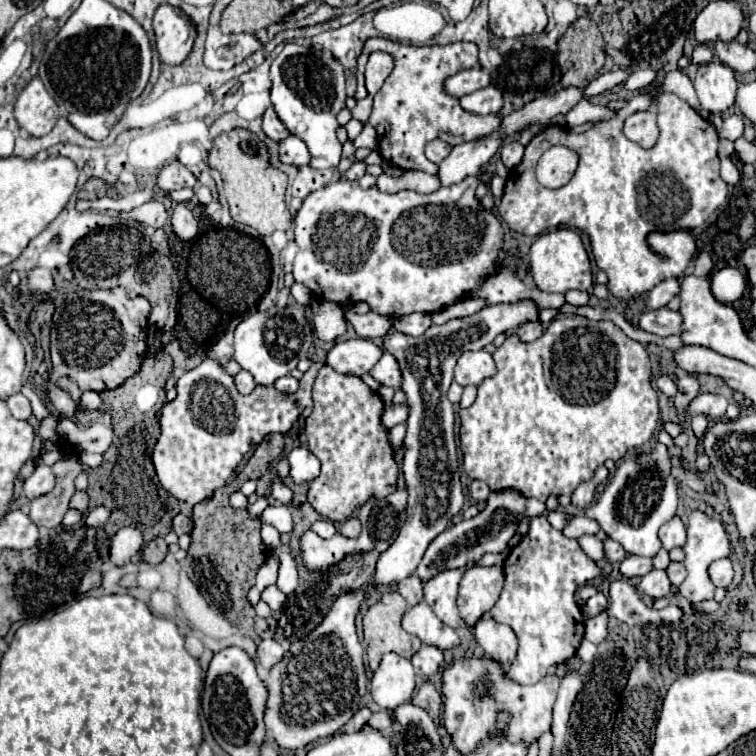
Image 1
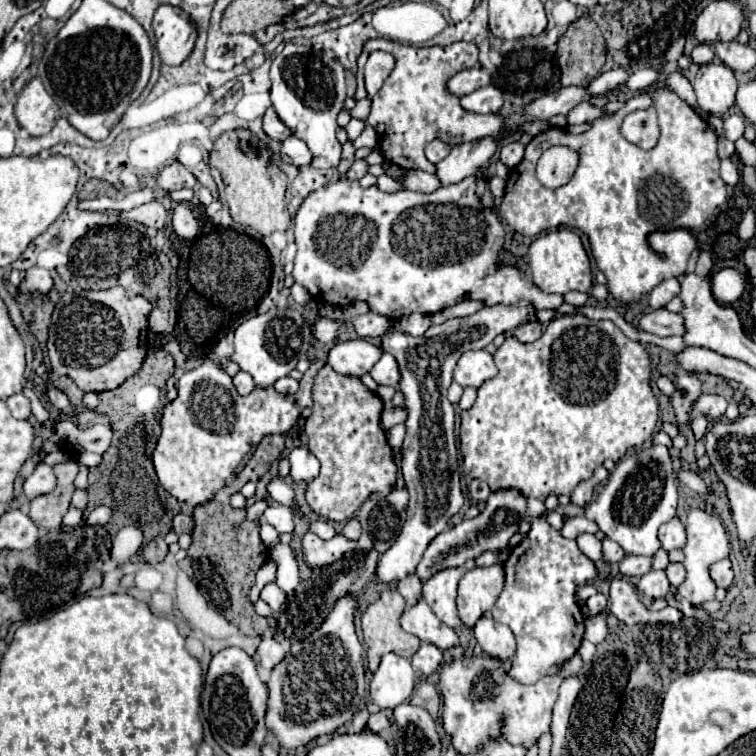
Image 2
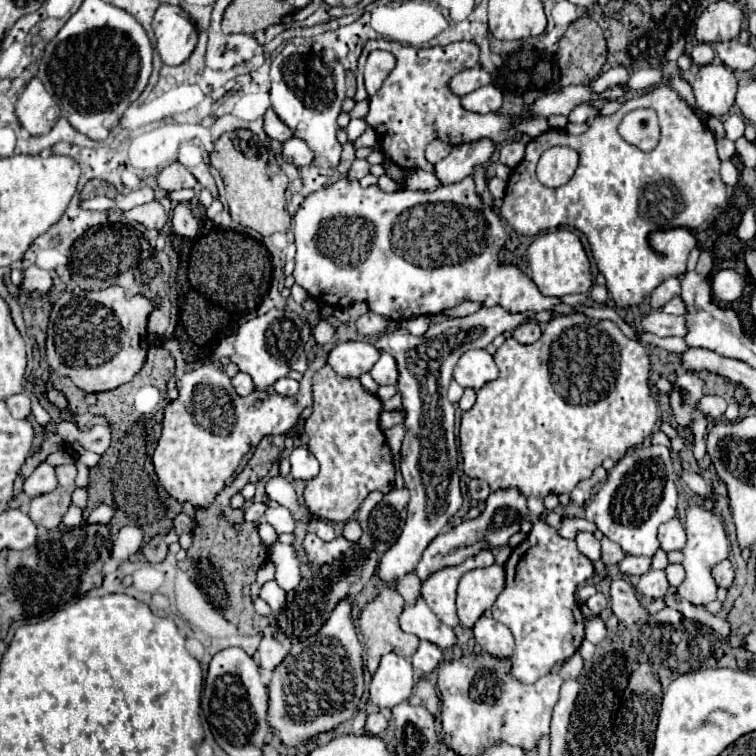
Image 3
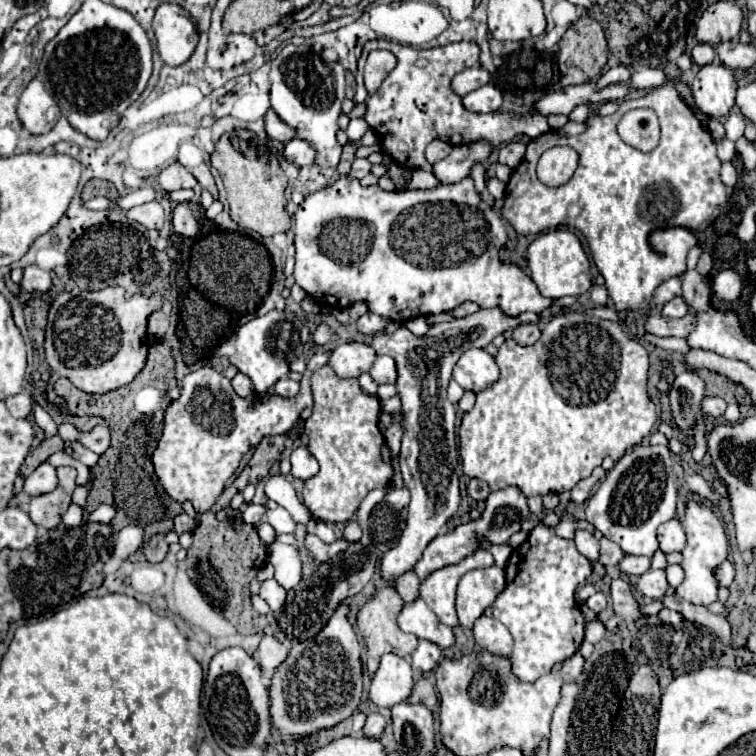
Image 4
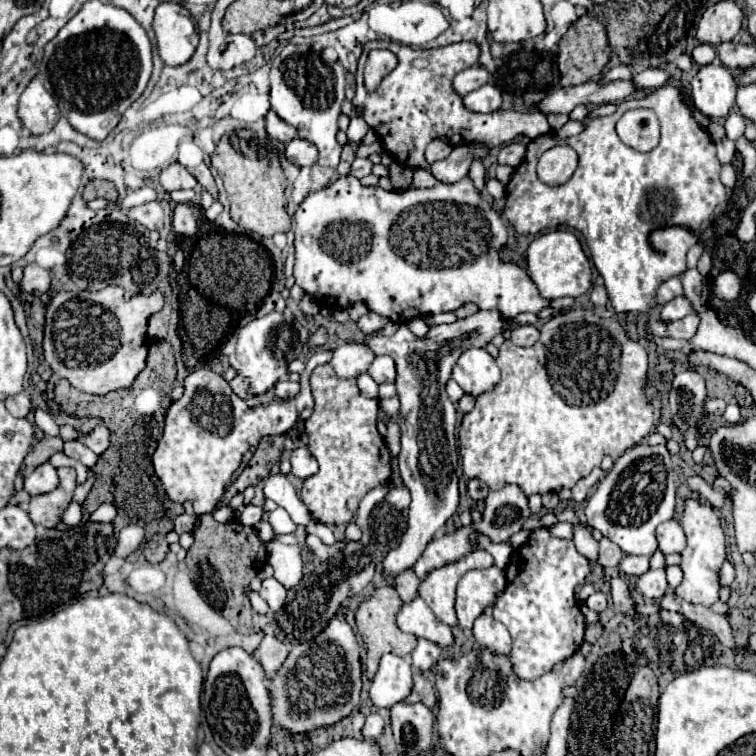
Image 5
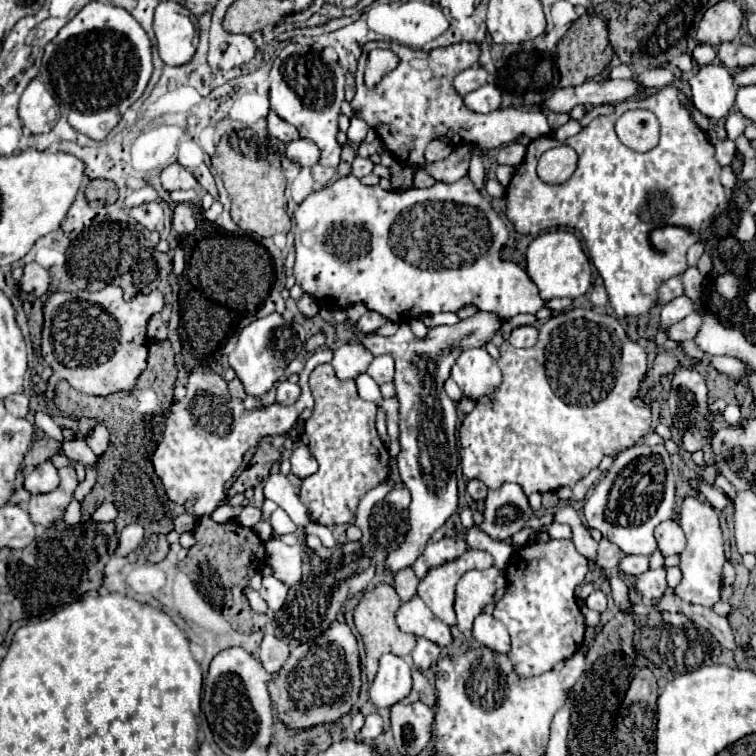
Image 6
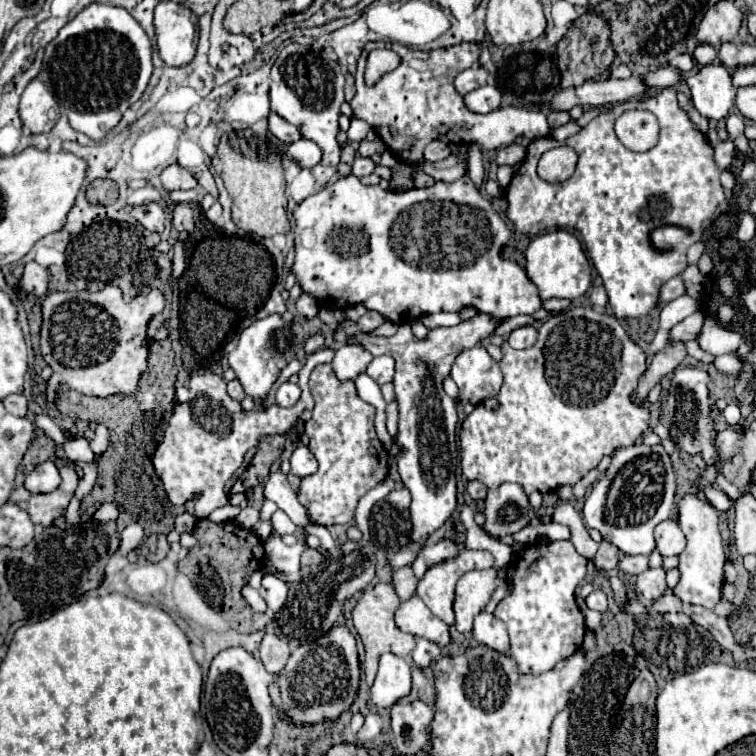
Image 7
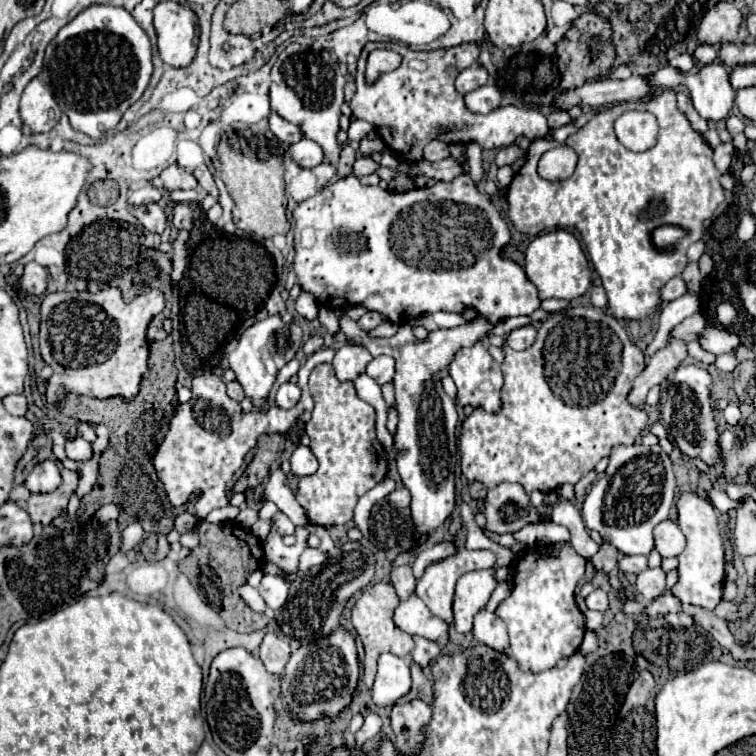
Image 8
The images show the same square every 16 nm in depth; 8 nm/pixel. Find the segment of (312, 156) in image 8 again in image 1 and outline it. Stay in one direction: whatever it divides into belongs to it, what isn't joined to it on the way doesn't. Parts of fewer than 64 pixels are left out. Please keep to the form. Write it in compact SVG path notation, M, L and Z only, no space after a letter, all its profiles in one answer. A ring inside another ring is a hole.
M288 136L286 140L280 142L280 160L284 164L304 166L308 164L308 146L300 138Z

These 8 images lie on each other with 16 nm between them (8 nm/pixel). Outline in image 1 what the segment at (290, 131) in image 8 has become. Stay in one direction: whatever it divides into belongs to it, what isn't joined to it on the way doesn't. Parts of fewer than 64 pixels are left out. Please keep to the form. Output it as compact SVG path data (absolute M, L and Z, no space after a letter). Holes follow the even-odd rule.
M270 106L266 112L264 112L264 122L262 122L262 130L266 132L266 136L270 136L272 140L284 140L290 136L288 128L284 128L284 124L280 122L280 118L276 116L274 108Z

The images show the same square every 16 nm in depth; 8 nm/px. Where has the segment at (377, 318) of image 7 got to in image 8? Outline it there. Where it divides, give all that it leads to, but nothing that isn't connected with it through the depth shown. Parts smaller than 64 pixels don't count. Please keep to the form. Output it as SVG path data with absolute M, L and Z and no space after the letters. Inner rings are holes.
M366 312L366 314L358 320L358 326L360 326L364 332L368 332L368 330L376 328L378 324L382 324L382 322L384 322L384 318L382 318L378 312Z

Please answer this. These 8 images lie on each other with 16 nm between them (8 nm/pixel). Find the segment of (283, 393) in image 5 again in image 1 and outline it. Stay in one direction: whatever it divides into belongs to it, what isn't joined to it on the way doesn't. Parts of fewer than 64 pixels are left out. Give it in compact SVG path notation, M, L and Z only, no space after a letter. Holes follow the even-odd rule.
M282 376L282 378L278 378L278 380L274 382L274 388L276 388L278 392L292 394L292 392L296 392L296 388L298 388L298 380L292 378L292 376Z

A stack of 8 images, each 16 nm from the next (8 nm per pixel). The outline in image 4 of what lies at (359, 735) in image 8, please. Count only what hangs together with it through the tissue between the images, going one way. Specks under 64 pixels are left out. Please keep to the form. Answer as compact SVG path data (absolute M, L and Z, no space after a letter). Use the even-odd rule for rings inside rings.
M368 714L364 724L364 738L378 738L384 732L384 718L380 714Z

